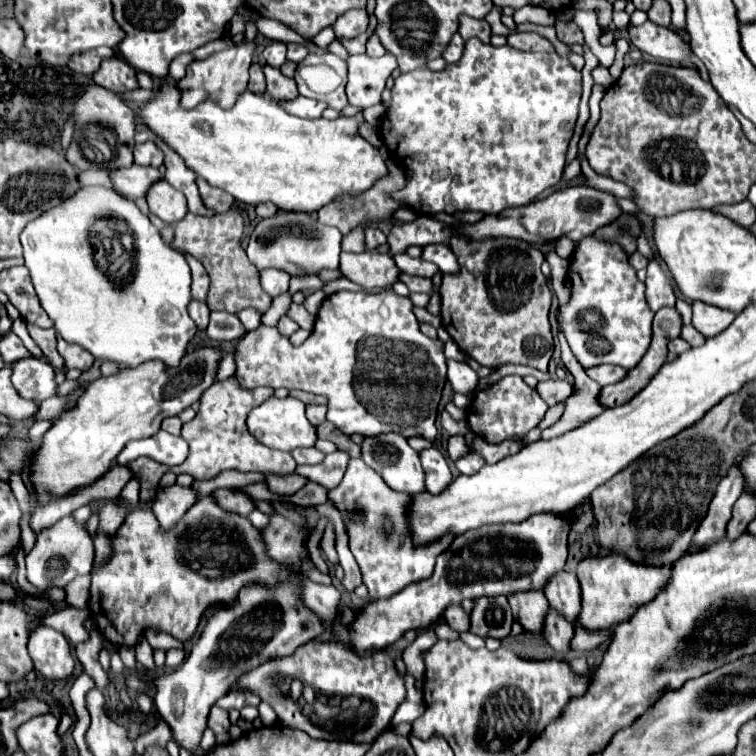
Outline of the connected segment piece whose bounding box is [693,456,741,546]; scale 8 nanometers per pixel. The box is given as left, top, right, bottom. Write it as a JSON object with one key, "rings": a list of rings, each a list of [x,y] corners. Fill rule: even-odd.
{"rings":[[[741,456],[733,462],[733,468],[721,478],[721,484],[717,484],[715,496],[709,504],[709,512],[699,524],[693,544],[705,546],[707,542],[717,542],[725,536],[727,522],[731,520],[731,510],[735,500],[741,496],[741,472],[737,472],[737,464],[741,462]]]}

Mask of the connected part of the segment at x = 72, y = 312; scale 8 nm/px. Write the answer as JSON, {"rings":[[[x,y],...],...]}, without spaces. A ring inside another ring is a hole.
{"rings":[[[81,188],[73,198],[47,210],[21,232],[25,266],[31,272],[35,292],[43,310],[55,322],[57,334],[69,344],[77,344],[95,358],[117,362],[121,366],[139,366],[147,360],[163,360],[167,366],[179,366],[187,344],[197,326],[187,314],[191,300],[191,272],[185,258],[165,246],[159,230],[141,214],[135,202],[105,188]],[[113,216],[125,220],[133,232],[137,260],[133,280],[125,286],[113,284],[89,260],[91,244],[85,226]]]}

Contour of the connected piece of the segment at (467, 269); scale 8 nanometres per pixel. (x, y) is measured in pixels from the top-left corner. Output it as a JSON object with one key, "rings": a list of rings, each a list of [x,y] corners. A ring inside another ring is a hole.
{"rings":[[[453,236],[449,248],[457,256],[459,272],[443,274],[441,320],[457,346],[481,366],[525,364],[547,372],[553,354],[549,306],[553,294],[541,274],[543,252],[513,238],[469,240]]]}

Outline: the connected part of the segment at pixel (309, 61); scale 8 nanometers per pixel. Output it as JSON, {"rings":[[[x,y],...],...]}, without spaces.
{"rings":[[[335,54],[307,56],[297,64],[297,88],[301,96],[327,102],[329,108],[343,110],[347,104],[345,96],[347,64]]]}

